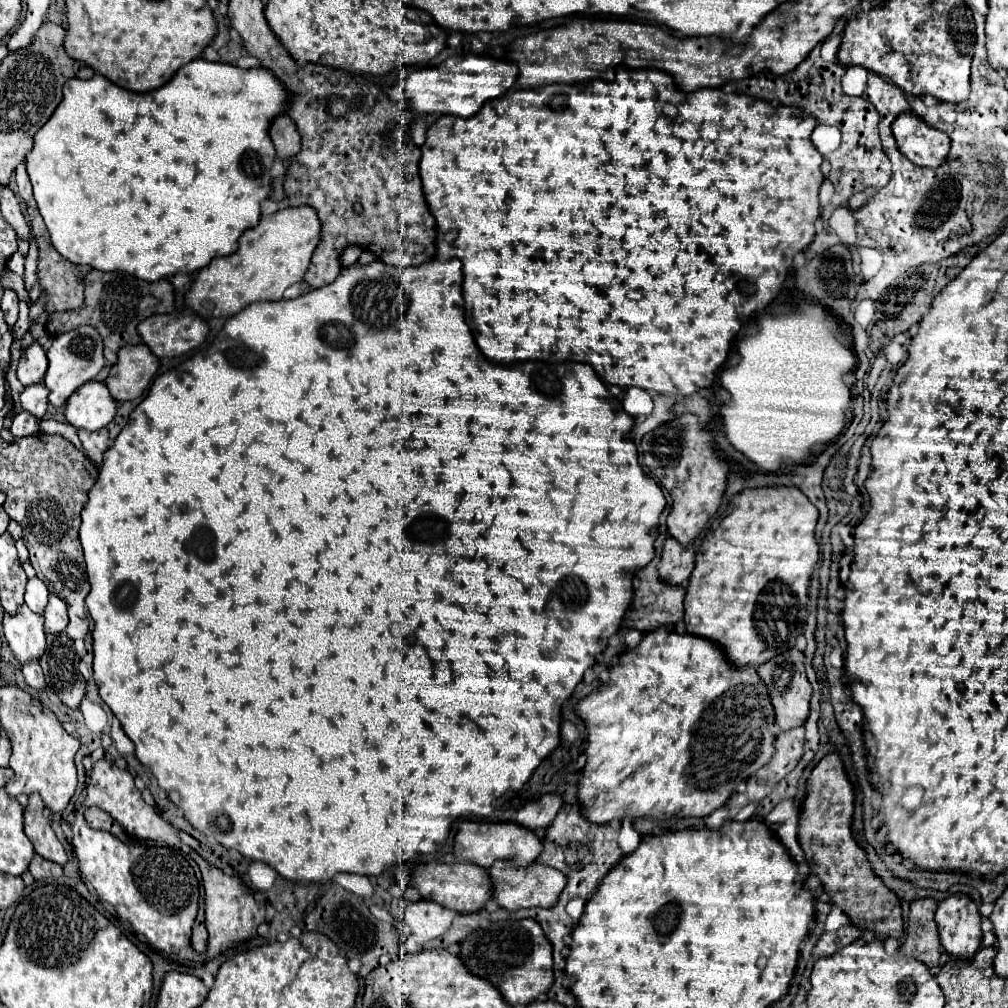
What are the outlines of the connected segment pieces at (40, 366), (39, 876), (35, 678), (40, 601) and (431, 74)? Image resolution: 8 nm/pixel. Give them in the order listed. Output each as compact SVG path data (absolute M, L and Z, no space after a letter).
M32 343L26 349L22 349L20 363L18 363L18 379L22 385L32 385L44 379L48 361L46 351L40 347L40 343Z
M34 855L32 863L30 863L30 873L36 881L42 881L42 879L57 879L63 875L62 866L46 861L44 857L38 857Z
M30 661L22 667L22 673L24 673L24 679L30 687L34 687L36 691L44 691L46 689L46 683L44 683L44 675L42 675L42 669L38 665L38 661Z
M30 579L30 581L28 581L24 601L26 601L26 605L28 605L34 613L42 615L42 609L46 609L48 597L50 597L50 591L46 589L46 585L44 585L40 579Z
M485 54L467 55L463 58L452 56L451 60L448 58L437 67L410 71L402 81L401 93L420 115L454 115L466 119L478 113L486 101L514 87L516 77L518 67L502 59L490 59Z

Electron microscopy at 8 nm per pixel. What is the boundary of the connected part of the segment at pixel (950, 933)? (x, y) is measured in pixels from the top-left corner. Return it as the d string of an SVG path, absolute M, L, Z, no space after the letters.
M954 893L940 901L936 923L944 951L956 957L972 957L982 943L980 917L976 903L964 893Z

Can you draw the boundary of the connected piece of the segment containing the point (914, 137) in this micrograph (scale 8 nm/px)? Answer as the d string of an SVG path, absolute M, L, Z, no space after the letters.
M910 111L900 113L896 117L896 121L892 123L892 133L894 133L898 149L904 153L904 157L908 157L918 167L940 167L950 151L950 137L934 127L928 127L922 117L918 117L916 113L910 113Z

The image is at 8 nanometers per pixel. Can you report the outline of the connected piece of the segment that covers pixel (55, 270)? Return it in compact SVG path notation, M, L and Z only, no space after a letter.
M24 183L18 185L18 193L20 197L26 201L26 213L30 219L30 227L34 231L34 239L38 243L40 249L40 259L38 259L38 279L42 289L48 291L48 303L46 303L46 311L54 313L54 311L70 311L70 309L80 309L84 305L84 277L90 273L90 267L84 265L74 265L70 261L66 261L50 243L50 237L46 233L46 225L34 205L34 197L32 197L32 185Z

